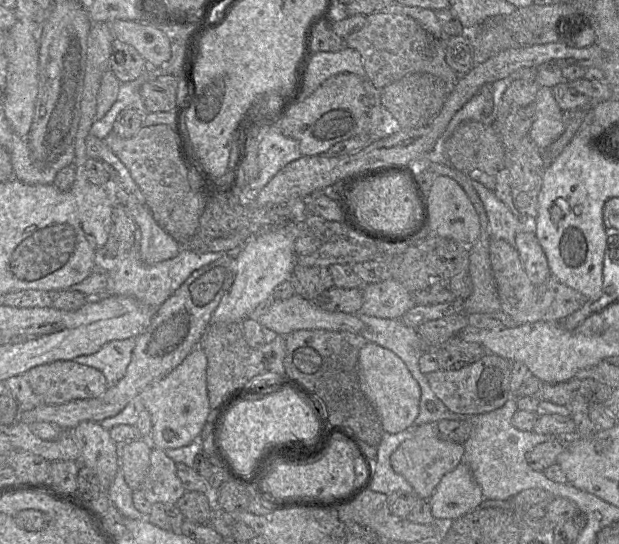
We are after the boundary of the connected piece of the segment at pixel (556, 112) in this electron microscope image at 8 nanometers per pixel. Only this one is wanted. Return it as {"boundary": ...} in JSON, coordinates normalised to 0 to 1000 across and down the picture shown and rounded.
{"boundary":[[[872,160],[863,188],[863,224],[855,239],[853,250],[871,274],[884,274],[908,248],[911,239],[910,204],[893,178],[892,162]]]}

